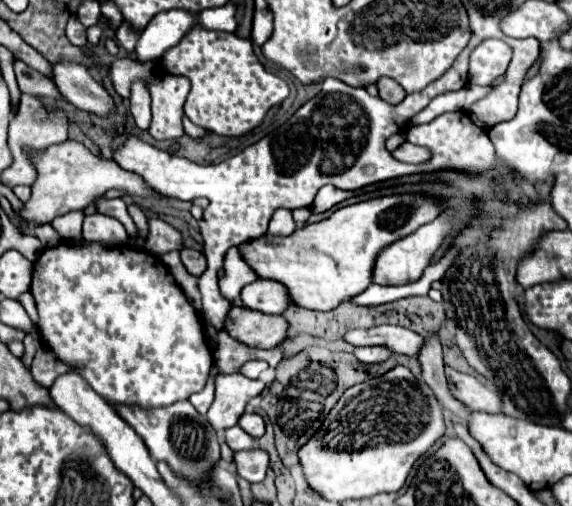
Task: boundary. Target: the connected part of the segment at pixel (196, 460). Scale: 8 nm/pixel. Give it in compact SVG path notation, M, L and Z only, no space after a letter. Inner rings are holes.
M176 402L164 408L132 408L126 404L110 404L128 422L136 434L144 440L154 462L166 462L174 472L184 474L190 480L206 478L208 470L220 462L220 446L216 432L210 428L208 420L200 416L192 404Z

